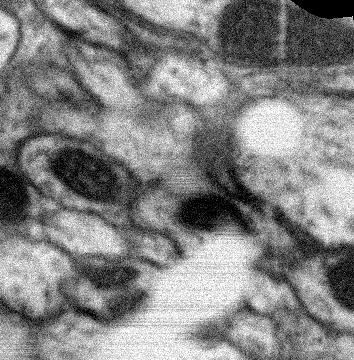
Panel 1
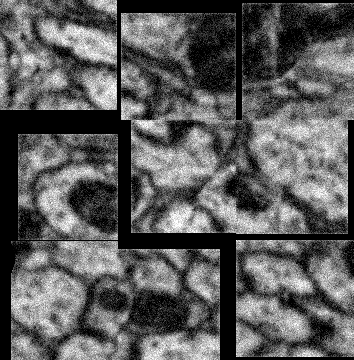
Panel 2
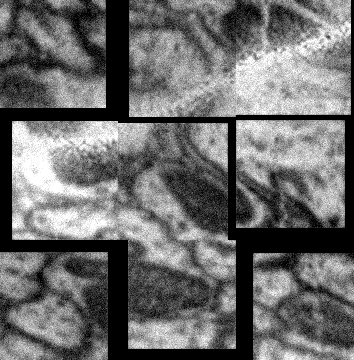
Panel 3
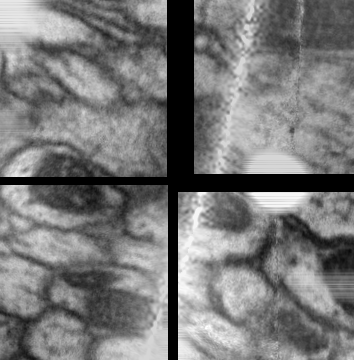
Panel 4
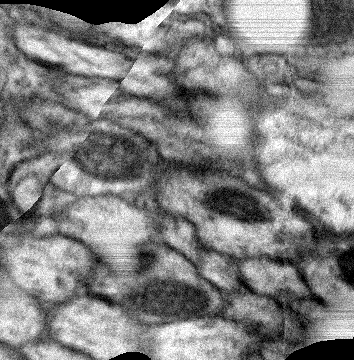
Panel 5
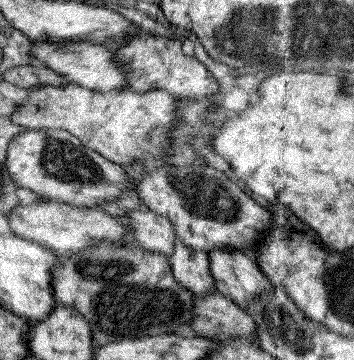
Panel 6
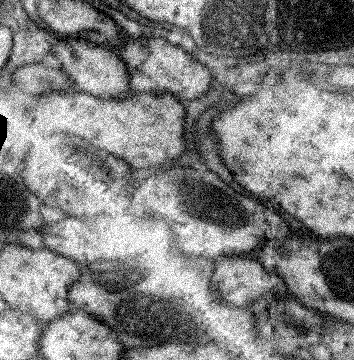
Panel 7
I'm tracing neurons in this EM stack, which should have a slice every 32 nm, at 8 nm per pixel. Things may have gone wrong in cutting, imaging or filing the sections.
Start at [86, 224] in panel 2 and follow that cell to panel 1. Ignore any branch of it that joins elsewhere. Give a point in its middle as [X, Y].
[72, 174]

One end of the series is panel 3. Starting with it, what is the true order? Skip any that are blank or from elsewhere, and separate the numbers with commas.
3, 6, 4, 7, 1, 5, 2

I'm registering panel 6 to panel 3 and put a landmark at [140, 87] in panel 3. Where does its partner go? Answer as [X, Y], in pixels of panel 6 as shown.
[131, 85]

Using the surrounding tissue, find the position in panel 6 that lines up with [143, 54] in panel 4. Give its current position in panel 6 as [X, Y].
[166, 50]

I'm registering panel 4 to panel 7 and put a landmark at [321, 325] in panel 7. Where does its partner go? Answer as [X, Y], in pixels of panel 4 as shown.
[333, 340]

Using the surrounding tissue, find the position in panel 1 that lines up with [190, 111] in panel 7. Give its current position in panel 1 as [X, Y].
[201, 114]

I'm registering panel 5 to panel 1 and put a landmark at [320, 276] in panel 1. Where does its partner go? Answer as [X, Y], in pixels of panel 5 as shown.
[329, 260]

